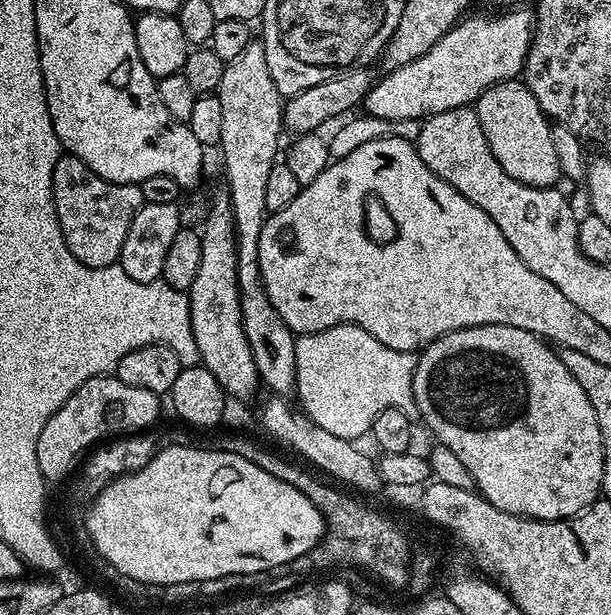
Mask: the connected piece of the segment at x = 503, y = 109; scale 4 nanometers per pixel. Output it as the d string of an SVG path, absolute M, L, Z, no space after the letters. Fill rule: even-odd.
M513 79L511 81L503 81L494 87L490 87L474 102L474 108L478 115L478 123L482 123L482 135L486 135L486 143L490 143L490 151L494 151L494 159L498 159L498 167L502 167L502 171L506 171L506 175L510 175L510 179L518 179L518 183L526 183L535 189L551 189L557 184L556 180L561 180L562 174L558 167L558 155L554 155L552 125L548 116L542 111L542 107L538 107L538 99L534 99L534 95L525 87L523 80Z

